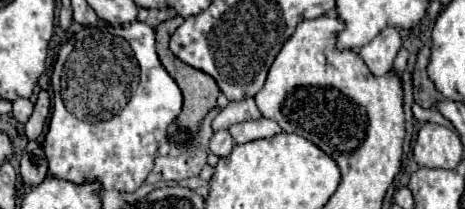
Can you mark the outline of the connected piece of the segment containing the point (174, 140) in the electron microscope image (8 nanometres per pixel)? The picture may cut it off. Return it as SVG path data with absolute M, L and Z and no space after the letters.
M174 16L174 18L162 22L162 24L156 28L156 48L158 48L160 62L162 62L162 66L168 70L168 74L172 74L172 78L176 80L176 84L180 86L180 90L182 90L182 94L184 94L184 108L182 108L180 116L178 116L178 118L172 122L172 126L168 128L168 142L170 142L170 146L176 148L176 150L184 150L184 148L190 146L192 138L198 134L198 128L200 128L202 120L204 120L206 114L216 106L216 98L218 98L218 94L220 94L220 88L218 88L216 80L214 80L212 76L208 76L208 74L204 74L202 70L196 70L196 68L184 64L182 60L178 60L178 58L172 54L168 42L170 42L172 32L174 32L182 22L184 22L182 16Z

